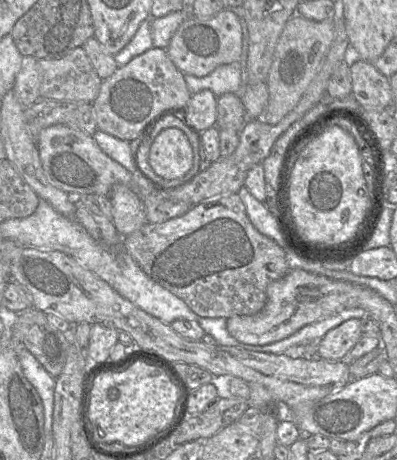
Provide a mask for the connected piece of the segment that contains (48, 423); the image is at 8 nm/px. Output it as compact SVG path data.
M27 349L20 350L18 360L24 376L35 388L41 399L44 410L44 434L51 434L56 379L44 369Z

